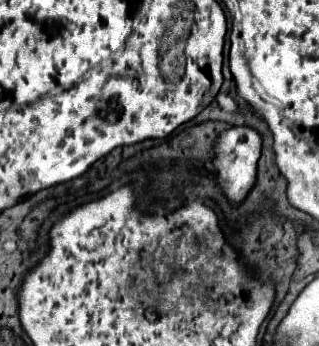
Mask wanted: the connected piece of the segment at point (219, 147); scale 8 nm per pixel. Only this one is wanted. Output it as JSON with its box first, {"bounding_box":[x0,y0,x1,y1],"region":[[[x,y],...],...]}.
{"bounding_box":[214,127,262,205],"region":[[[230,127],[216,141],[214,169],[216,169],[218,185],[224,189],[226,197],[234,205],[246,197],[246,193],[252,189],[252,185],[256,181],[256,163],[260,159],[260,147],[262,147],[262,137],[252,127]]]}

